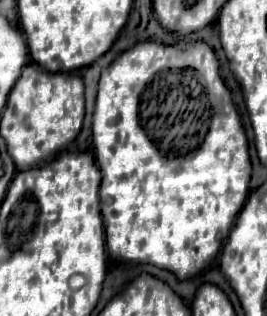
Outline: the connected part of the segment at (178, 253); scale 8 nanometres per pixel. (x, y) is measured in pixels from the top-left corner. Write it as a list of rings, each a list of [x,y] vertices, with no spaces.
[[[142,41],[136,43],[132,49],[124,51],[120,57],[116,57],[100,77],[98,85],[98,99],[96,99],[96,111],[94,111],[94,123],[92,123],[92,143],[94,143],[94,155],[96,163],[100,165],[102,173],[102,185],[100,185],[100,209],[102,219],[106,227],[106,247],[114,261],[120,263],[142,263],[142,265],[156,265],[158,269],[166,269],[176,275],[178,281],[192,279],[198,273],[202,273],[214,257],[220,253],[222,245],[228,239],[228,233],[236,221],[236,215],[244,207],[244,201],[248,197],[248,183],[250,183],[250,157],[248,157],[248,141],[244,127],[240,123],[240,117],[236,113],[236,107],[232,103],[230,91],[224,85],[222,77],[218,75],[218,57],[206,43],[196,43],[194,47],[166,47],[156,41]]]

